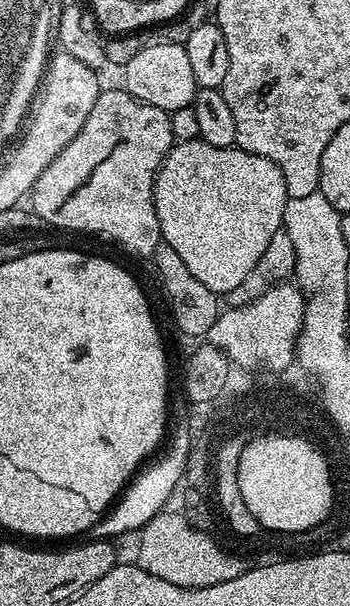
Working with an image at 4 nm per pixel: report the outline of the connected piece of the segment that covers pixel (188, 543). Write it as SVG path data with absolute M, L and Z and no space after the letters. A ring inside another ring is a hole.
M164 510L142 527L142 541L138 544L136 557L139 568L148 570L148 574L156 574L156 578L164 578L164 582L172 582L185 588L212 586L216 582L236 578L244 571L241 559L227 559L210 540L203 539L203 536L187 527L188 519L181 511L170 511Z

